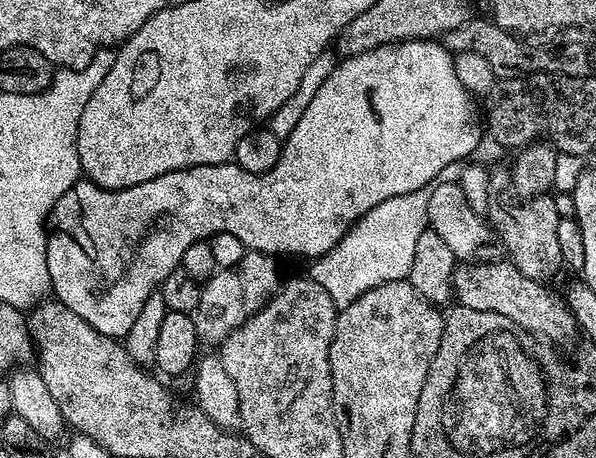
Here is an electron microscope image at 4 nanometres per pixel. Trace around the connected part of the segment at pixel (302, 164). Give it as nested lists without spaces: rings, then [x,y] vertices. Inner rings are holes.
[[[413,39],[413,40],[410,40],[410,41],[396,41],[396,42],[395,42],[395,43],[393,43],[393,45],[380,45],[380,46],[378,46],[378,47],[377,47],[377,48],[376,48],[376,49],[371,49],[371,50],[370,50],[370,51],[366,51],[366,52],[365,52],[365,53],[359,53],[359,54],[358,54],[358,55],[354,55],[354,56],[353,56],[353,57],[346,57],[346,58],[343,58],[343,60],[341,60],[341,61],[340,61],[340,62],[339,62],[339,64],[337,64],[337,67],[336,67],[336,69],[335,69],[335,70],[334,70],[334,71],[332,71],[332,72],[331,72],[331,73],[330,73],[330,77],[329,77],[329,78],[328,78],[328,79],[326,79],[326,81],[325,81],[325,83],[324,83],[324,84],[323,84],[323,85],[322,85],[322,87],[320,87],[320,88],[319,88],[319,89],[318,89],[318,91],[317,91],[317,92],[315,92],[315,94],[314,94],[314,99],[311,99],[311,101],[310,101],[310,105],[309,105],[309,106],[308,106],[308,107],[306,107],[306,109],[305,109],[305,114],[304,114],[304,115],[302,115],[302,119],[299,119],[299,121],[298,121],[298,123],[297,123],[297,124],[295,124],[295,126],[294,126],[294,131],[292,131],[292,132],[291,132],[291,133],[290,133],[290,135],[289,135],[289,137],[288,137],[288,138],[286,138],[286,139],[284,139],[284,140],[283,140],[283,141],[282,141],[282,148],[281,148],[281,151],[280,151],[280,158],[279,158],[279,159],[278,159],[278,163],[274,163],[274,167],[273,167],[273,168],[272,168],[272,169],[271,169],[271,170],[270,170],[270,171],[266,171],[266,172],[265,172],[265,173],[247,173],[247,172],[246,172],[246,171],[242,171],[242,167],[238,167],[238,166],[237,166],[237,165],[236,165],[236,164],[235,164],[235,163],[225,163],[225,164],[223,164],[223,165],[195,165],[195,166],[194,166],[194,167],[190,167],[190,168],[189,168],[189,169],[179,169],[179,170],[178,170],[178,171],[170,171],[170,172],[169,172],[169,173],[167,173],[167,174],[166,174],[166,175],[158,175],[158,179],[150,179],[150,180],[149,180],[149,181],[147,181],[147,182],[146,182],[146,183],[138,183],[138,184],[137,184],[137,185],[135,185],[135,186],[134,186],[134,187],[130,187],[130,188],[129,188],[129,189],[101,189],[101,188],[100,188],[100,186],[98,186],[98,185],[95,185],[95,183],[93,183],[93,182],[92,182],[92,181],[90,181],[90,180],[87,180],[87,179],[81,179],[81,180],[79,180],[79,181],[77,181],[77,182],[76,182],[76,184],[75,184],[75,185],[73,185],[73,187],[72,187],[72,191],[71,191],[71,194],[70,194],[70,197],[71,197],[71,200],[73,200],[73,199],[74,199],[74,200],[76,200],[76,217],[77,217],[77,219],[78,219],[78,220],[80,220],[80,222],[78,222],[78,223],[77,223],[77,225],[76,225],[76,229],[72,229],[72,230],[70,230],[70,231],[69,231],[69,233],[67,233],[67,231],[66,231],[66,230],[64,230],[64,229],[55,229],[55,228],[53,228],[53,229],[52,229],[52,230],[51,230],[51,233],[50,233],[50,236],[49,236],[49,239],[48,239],[48,252],[49,252],[49,254],[48,254],[48,266],[49,266],[49,267],[50,267],[50,279],[51,279],[51,280],[52,280],[52,293],[53,293],[53,294],[54,294],[54,297],[55,297],[55,300],[58,300],[58,301],[61,301],[61,303],[62,303],[62,304],[64,304],[64,305],[65,305],[65,306],[66,306],[66,307],[70,307],[70,311],[74,311],[74,315],[82,315],[82,319],[86,319],[86,323],[90,323],[90,327],[94,327],[94,331],[98,331],[98,332],[99,332],[99,333],[101,333],[101,334],[102,334],[102,335],[106,335],[106,336],[107,336],[107,337],[115,337],[115,338],[117,338],[117,339],[123,339],[123,337],[124,337],[124,336],[125,336],[125,335],[127,335],[127,333],[128,333],[128,332],[129,332],[129,331],[130,331],[130,327],[131,327],[131,326],[133,326],[133,324],[134,324],[134,319],[138,319],[138,311],[142,311],[142,303],[146,303],[146,299],[150,299],[150,295],[151,295],[151,294],[152,294],[152,293],[155,293],[155,292],[157,292],[157,290],[159,290],[159,289],[160,289],[160,288],[161,288],[161,285],[162,285],[162,284],[163,284],[163,282],[164,282],[164,281],[165,281],[165,280],[166,280],[166,278],[167,278],[167,276],[168,276],[168,275],[170,275],[170,273],[171,273],[171,272],[174,272],[174,270],[175,270],[175,269],[178,269],[178,268],[180,268],[180,260],[181,260],[181,259],[182,259],[182,255],[186,255],[186,247],[190,247],[190,246],[191,246],[191,245],[193,245],[193,243],[195,243],[195,241],[203,241],[203,240],[205,240],[205,239],[210,239],[210,238],[212,238],[212,237],[213,237],[213,236],[214,236],[214,235],[215,235],[215,233],[225,233],[225,234],[226,234],[226,235],[235,235],[235,237],[236,237],[236,238],[237,238],[237,239],[242,239],[242,243],[243,243],[243,244],[244,244],[244,248],[245,248],[245,250],[248,250],[248,251],[255,251],[255,252],[257,252],[257,253],[266,253],[266,254],[269,254],[269,255],[281,255],[281,254],[280,254],[280,253],[297,253],[297,255],[298,255],[298,256],[300,256],[300,257],[308,257],[308,258],[307,258],[307,259],[315,259],[315,258],[317,258],[317,257],[321,257],[321,255],[323,255],[323,253],[328,253],[328,252],[329,252],[329,251],[330,251],[330,250],[332,250],[332,249],[333,249],[333,248],[334,248],[334,247],[335,247],[335,246],[336,246],[336,244],[338,244],[338,242],[340,242],[340,240],[342,240],[342,239],[343,239],[343,238],[344,238],[344,236],[345,236],[345,235],[346,235],[346,231],[347,231],[347,230],[348,230],[348,228],[350,228],[350,226],[352,226],[352,223],[353,223],[353,222],[354,222],[354,221],[357,221],[357,220],[358,220],[358,218],[359,218],[359,217],[361,217],[361,216],[362,216],[362,215],[366,215],[366,211],[370,211],[370,210],[371,210],[371,209],[373,209],[373,208],[374,208],[374,207],[378,207],[378,203],[386,203],[386,199],[394,199],[394,195],[406,195],[406,194],[407,194],[407,193],[409,193],[409,192],[410,192],[410,191],[418,191],[418,190],[419,190],[419,189],[426,189],[426,188],[429,188],[429,186],[431,186],[431,185],[432,185],[432,184],[433,184],[433,182],[435,182],[435,181],[436,181],[436,180],[437,180],[437,178],[439,178],[439,177],[440,177],[440,176],[441,176],[441,174],[440,174],[440,175],[439,175],[439,173],[440,173],[440,172],[442,172],[442,171],[443,171],[443,169],[444,169],[444,168],[446,168],[446,167],[447,167],[447,165],[452,165],[452,164],[454,164],[454,163],[455,163],[455,161],[460,161],[460,160],[461,160],[461,161],[460,161],[460,162],[463,162],[463,161],[464,161],[464,160],[465,160],[465,159],[468,159],[468,158],[464,158],[464,159],[463,159],[463,157],[468,157],[468,156],[470,156],[470,155],[471,155],[471,153],[472,153],[472,152],[474,152],[474,151],[475,151],[475,149],[476,149],[476,148],[478,148],[478,147],[479,147],[479,145],[480,145],[480,129],[481,129],[481,133],[482,133],[482,121],[481,121],[481,118],[480,118],[480,121],[479,121],[479,119],[478,119],[478,118],[476,118],[476,105],[475,105],[475,103],[474,103],[474,102],[472,102],[472,101],[475,101],[475,100],[474,100],[474,97],[473,97],[473,94],[471,94],[471,93],[469,93],[469,92],[468,92],[468,89],[467,89],[467,88],[466,88],[466,87],[462,87],[462,79],[458,79],[458,75],[457,75],[457,73],[456,73],[456,72],[455,72],[455,71],[454,71],[454,63],[453,63],[453,62],[452,62],[452,59],[453,59],[453,54],[451,54],[451,53],[449,53],[449,52],[448,52],[448,50],[447,50],[447,49],[445,49],[445,48],[444,48],[444,46],[443,46],[443,44],[441,44],[441,42],[440,42],[440,41],[439,41],[439,40],[436,40],[436,39]]]

